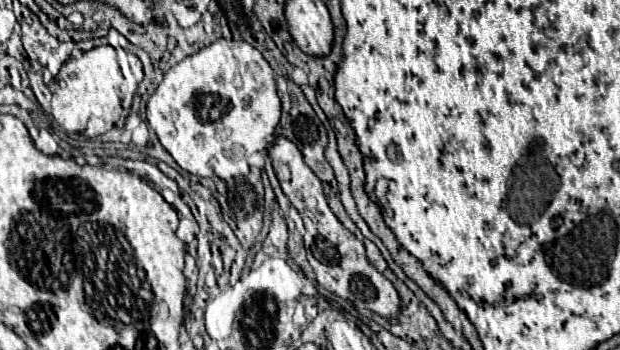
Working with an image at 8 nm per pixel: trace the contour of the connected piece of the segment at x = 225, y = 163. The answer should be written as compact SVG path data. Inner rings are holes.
M218 39L194 55L186 57L172 69L164 73L162 83L150 95L146 103L146 119L148 127L156 131L162 147L174 157L174 161L196 177L220 177L232 179L236 175L248 173L248 157L256 151L264 151L268 147L268 139L272 137L278 121L280 121L280 99L276 95L276 81L268 61L262 57L258 49L248 45L246 41L226 41ZM212 95L214 99L214 121L210 115L200 115L200 97Z

